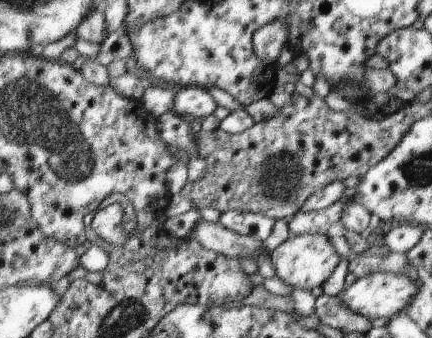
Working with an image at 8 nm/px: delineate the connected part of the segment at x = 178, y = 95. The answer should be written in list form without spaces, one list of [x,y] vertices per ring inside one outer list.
[[[185,87],[174,91],[172,113],[177,116],[189,115],[203,118],[216,109],[212,94],[197,87]]]

